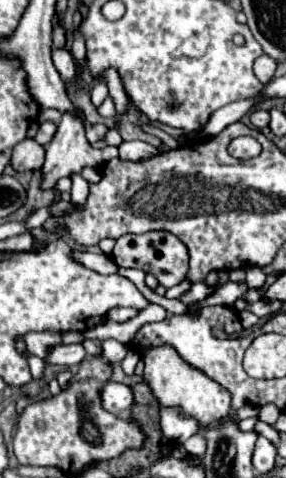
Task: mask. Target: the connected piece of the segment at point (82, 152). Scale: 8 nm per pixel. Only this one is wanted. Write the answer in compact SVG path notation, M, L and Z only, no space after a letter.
M63 113L63 119L57 125L57 133L51 139L51 143L45 147L45 163L41 167L43 171L43 181L41 181L41 189L53 189L57 185L57 181L61 177L73 175L77 171L83 171L83 167L95 167L101 169L105 163L109 163L111 159L117 157L117 149L115 147L105 147L105 149L93 149L87 139L85 139L85 129L83 123L75 119L75 115Z

